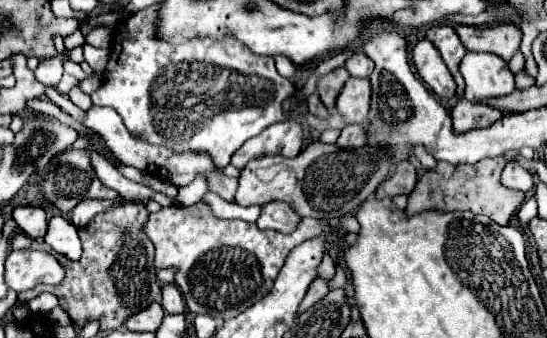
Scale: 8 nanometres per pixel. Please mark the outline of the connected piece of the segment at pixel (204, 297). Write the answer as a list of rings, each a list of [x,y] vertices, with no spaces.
[[[199,203],[193,207],[163,207],[157,213],[151,213],[145,225],[145,233],[153,241],[157,253],[155,253],[155,267],[177,267],[179,273],[175,277],[175,285],[181,289],[181,295],[187,303],[187,307],[193,313],[207,313],[215,319],[229,319],[239,315],[243,309],[249,309],[255,305],[255,301],[261,301],[273,287],[275,277],[279,269],[283,267],[289,251],[297,247],[299,243],[319,235],[321,231],[327,231],[329,225],[325,225],[321,219],[305,217],[299,221],[295,231],[291,233],[275,233],[275,231],[261,231],[255,223],[239,221],[239,219],[219,219],[211,213],[211,207],[207,203]]]

